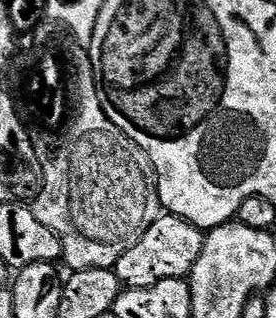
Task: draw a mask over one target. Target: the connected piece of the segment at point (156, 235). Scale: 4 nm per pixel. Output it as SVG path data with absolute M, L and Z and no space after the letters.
M162 214L151 230L147 230L147 234L143 234L143 238L139 238L123 258L119 258L115 271L125 288L146 288L164 280L180 280L192 272L204 241L201 229L177 216Z

